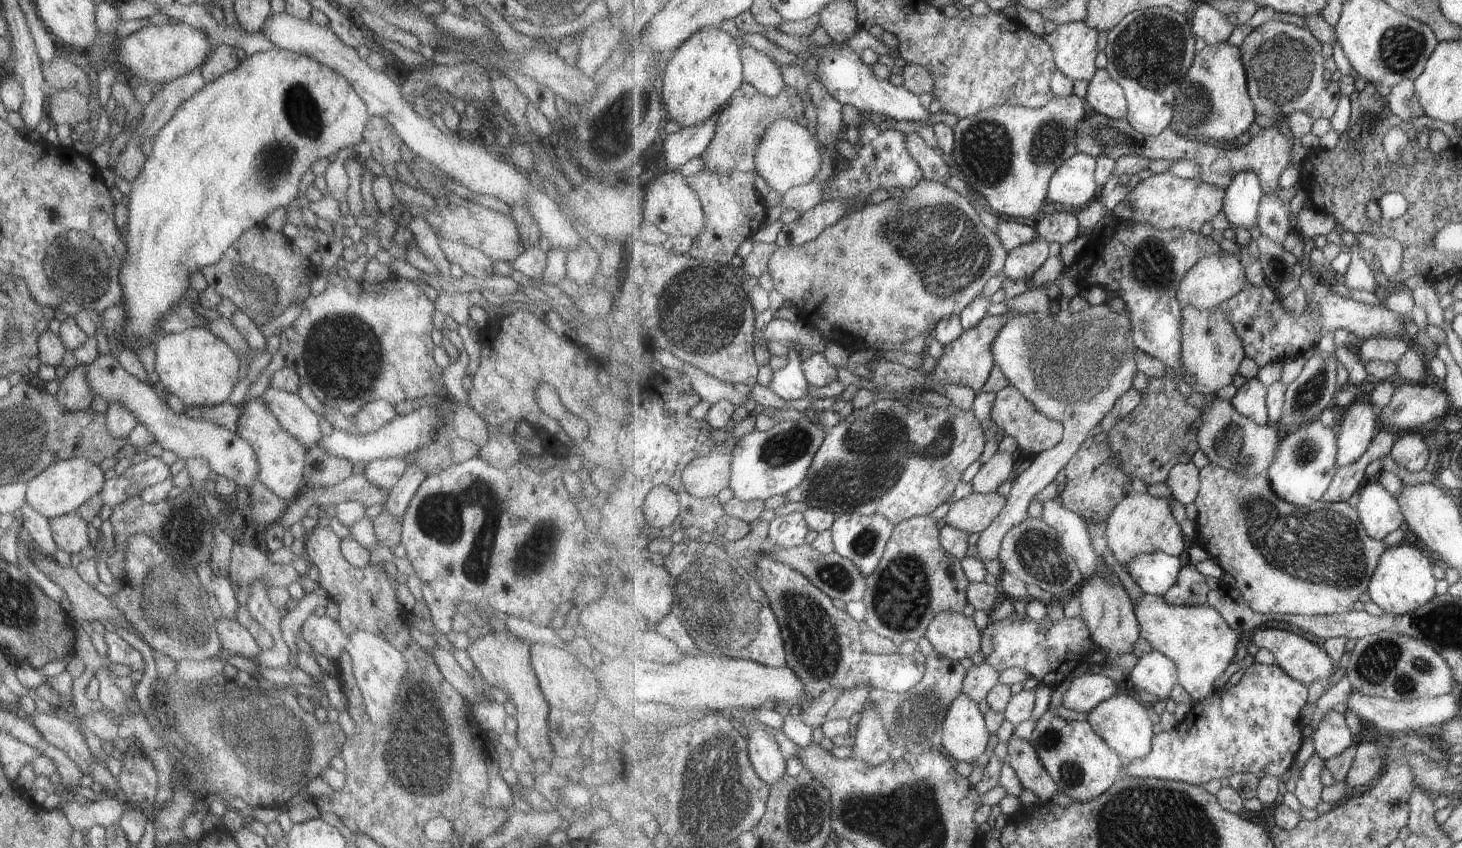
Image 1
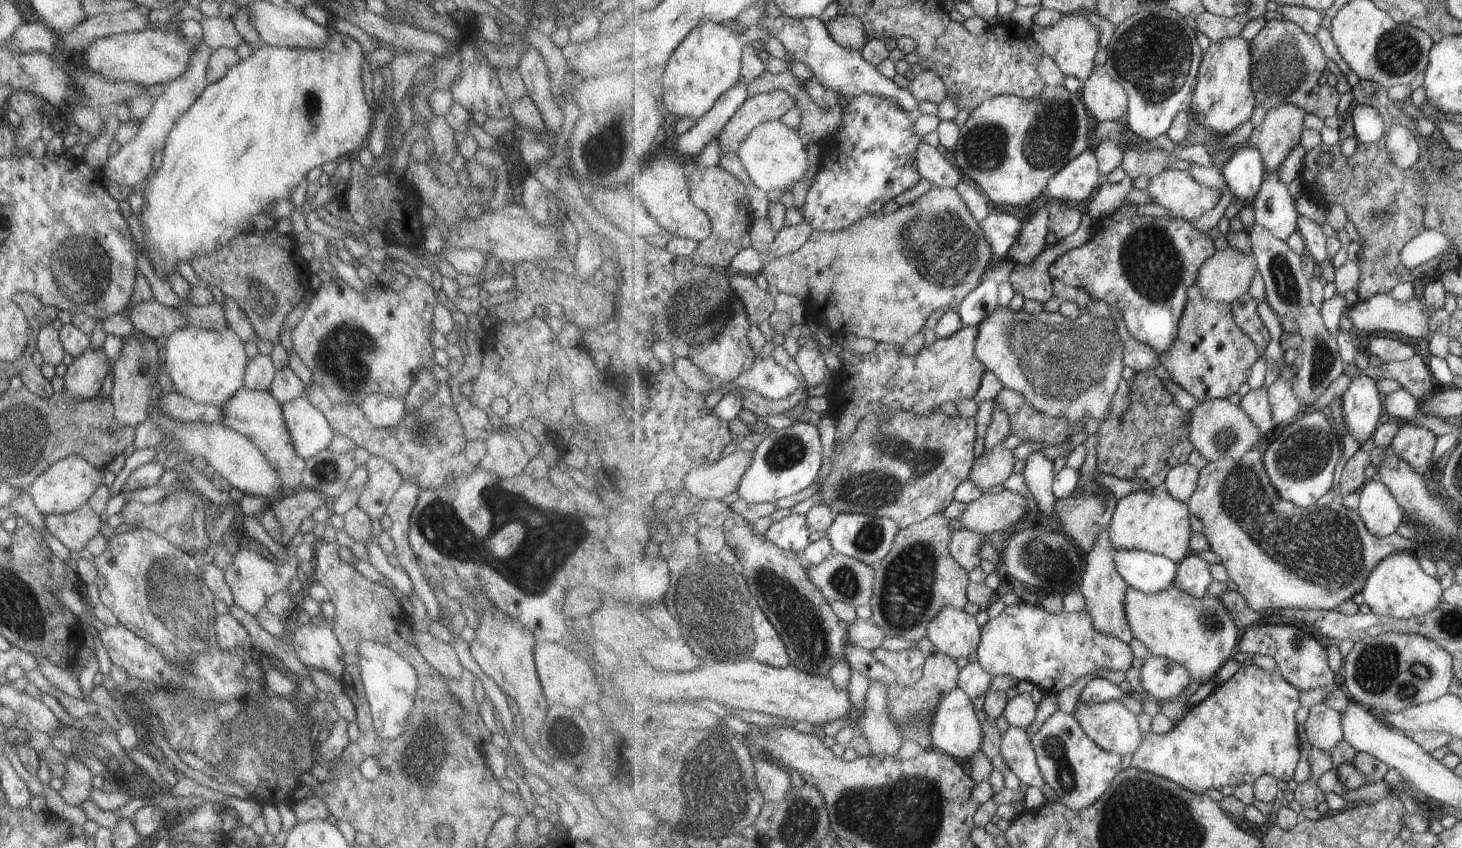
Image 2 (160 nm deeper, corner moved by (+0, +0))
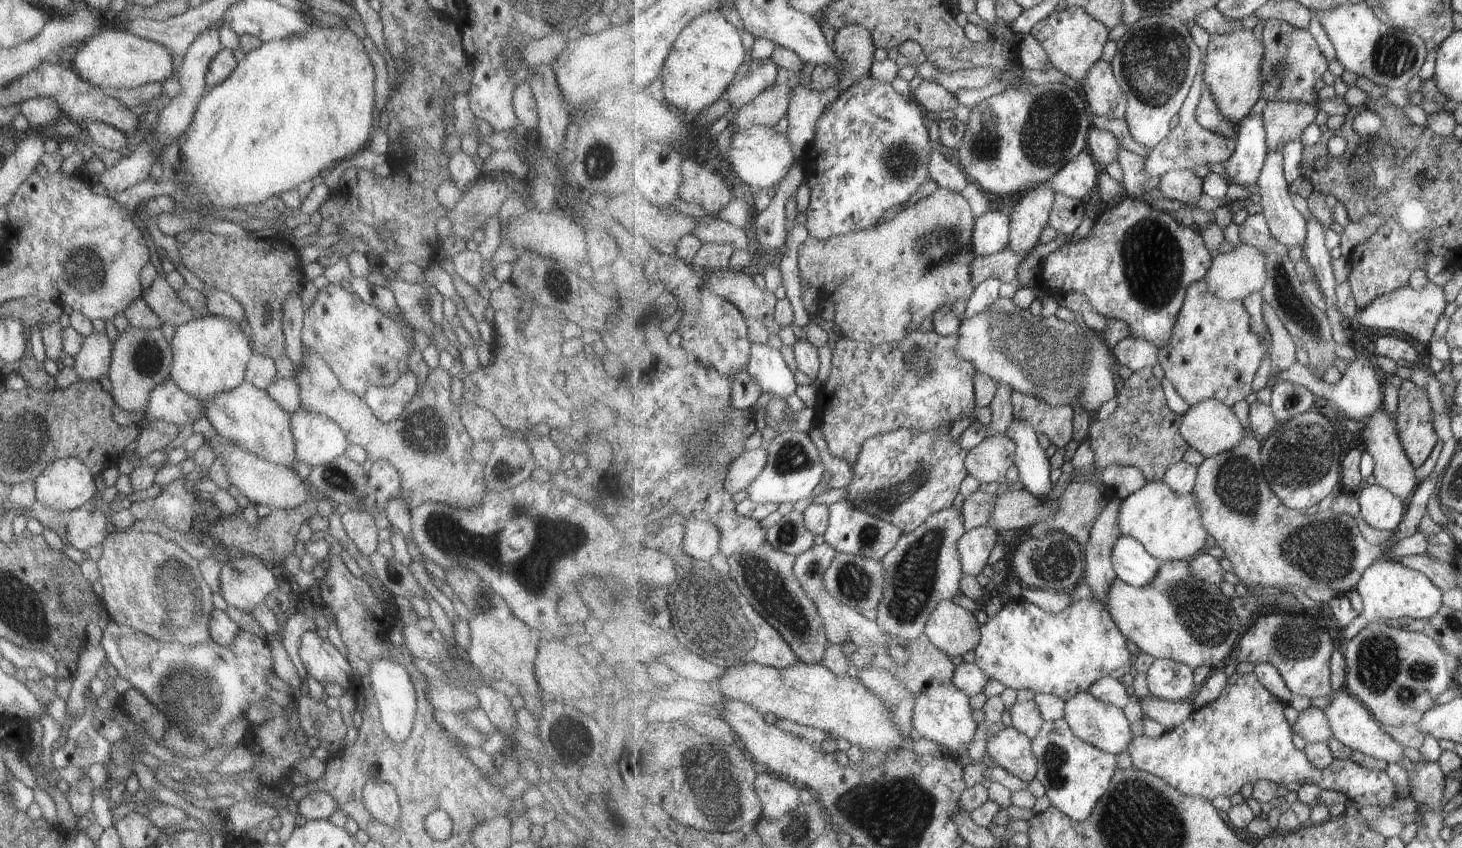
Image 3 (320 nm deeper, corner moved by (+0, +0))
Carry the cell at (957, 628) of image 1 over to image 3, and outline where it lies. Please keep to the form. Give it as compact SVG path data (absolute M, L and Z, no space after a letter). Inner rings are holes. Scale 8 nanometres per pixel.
M943 600L935 608L935 612L931 614L925 633L937 648L946 651L950 657L965 656L970 650L975 651L975 648L978 648L982 634L982 630L979 630L979 628L979 622L977 622L975 614L961 608L955 601Z

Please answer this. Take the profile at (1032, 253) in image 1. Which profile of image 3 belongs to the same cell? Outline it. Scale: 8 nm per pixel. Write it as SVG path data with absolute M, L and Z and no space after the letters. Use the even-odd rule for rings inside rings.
M1045 183L1018 197L1010 214L1012 228L1009 247L1015 254L1029 256L1038 247L1045 226L1050 224L1056 196L1050 183Z

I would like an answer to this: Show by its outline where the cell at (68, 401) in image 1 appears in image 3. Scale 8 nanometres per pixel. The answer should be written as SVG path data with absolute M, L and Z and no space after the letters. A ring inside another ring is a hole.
M91 332L83 337L81 349L73 357L73 368L81 382L97 381L108 374L112 344L104 332Z

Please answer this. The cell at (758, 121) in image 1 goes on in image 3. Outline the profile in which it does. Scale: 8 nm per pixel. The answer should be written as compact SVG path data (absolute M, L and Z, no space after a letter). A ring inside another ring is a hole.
M780 67L775 84L755 100L737 110L733 124L735 132L747 130L755 125L772 129L773 126L777 126L787 114L791 94L798 83L799 77L796 73Z

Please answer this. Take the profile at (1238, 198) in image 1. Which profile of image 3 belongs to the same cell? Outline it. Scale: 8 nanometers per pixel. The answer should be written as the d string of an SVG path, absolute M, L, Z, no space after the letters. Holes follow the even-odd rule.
M1249 114L1237 127L1237 148L1224 163L1227 178L1239 186L1255 186L1270 152L1263 116Z

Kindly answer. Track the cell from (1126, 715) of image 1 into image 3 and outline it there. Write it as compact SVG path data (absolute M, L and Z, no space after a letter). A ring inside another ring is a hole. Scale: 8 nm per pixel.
M1091 691L1082 692L1066 701L1065 720L1071 725L1075 736L1085 742L1096 746L1106 753L1121 754L1123 750L1128 750L1133 740L1131 732L1131 722L1127 720L1125 712L1118 706L1107 704L1091 694Z

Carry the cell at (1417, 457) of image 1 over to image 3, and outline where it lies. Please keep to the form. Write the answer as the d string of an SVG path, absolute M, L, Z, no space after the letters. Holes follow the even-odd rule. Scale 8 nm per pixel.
M1403 380L1398 390L1397 425L1401 444L1417 470L1426 464L1440 439L1433 424L1432 404L1426 388Z

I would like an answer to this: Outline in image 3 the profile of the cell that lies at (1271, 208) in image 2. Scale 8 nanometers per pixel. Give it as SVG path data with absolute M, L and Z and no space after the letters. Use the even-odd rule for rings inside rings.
M1284 148L1275 150L1275 152L1270 151L1262 169L1258 182L1261 196L1261 212L1267 218L1271 233L1276 240L1290 248L1295 248L1295 246L1303 247L1305 240L1307 240L1308 222L1295 206L1293 195L1289 192L1290 183L1285 180L1283 152Z

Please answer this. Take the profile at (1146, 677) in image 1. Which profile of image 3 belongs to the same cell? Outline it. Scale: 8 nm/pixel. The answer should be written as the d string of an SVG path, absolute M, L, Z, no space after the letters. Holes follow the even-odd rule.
M1155 659L1147 682L1151 696L1175 702L1188 700L1197 688L1191 666L1173 659Z

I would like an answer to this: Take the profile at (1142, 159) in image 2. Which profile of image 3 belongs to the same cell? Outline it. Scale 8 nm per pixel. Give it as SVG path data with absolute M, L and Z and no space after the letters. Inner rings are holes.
M1202 69L1197 74L1190 95L1178 114L1180 118L1178 125L1172 130L1170 136L1167 136L1155 149L1151 150L1149 158L1147 158L1147 171L1151 173L1151 176L1160 178L1174 169L1193 171L1197 166L1208 167L1211 164L1224 164L1234 154L1237 148L1237 137L1225 138L1217 132L1203 128L1197 120L1197 108L1203 98L1204 86L1204 69Z

